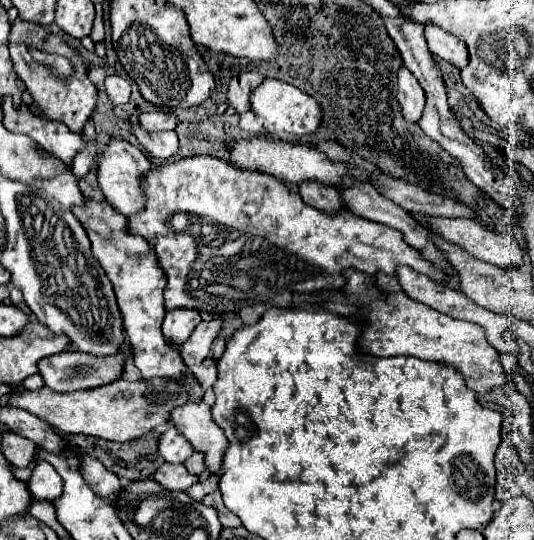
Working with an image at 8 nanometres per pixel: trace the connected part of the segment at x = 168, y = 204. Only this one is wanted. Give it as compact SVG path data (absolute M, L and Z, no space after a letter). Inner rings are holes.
M190 156L152 168L146 172L146 176L142 176L142 194L146 194L146 208L134 216L128 216L128 232L146 238L156 252L160 268L168 278L164 288L166 310L192 308L220 316L246 306L274 304L282 294L332 288L338 290L344 286L342 270L346 268L356 268L366 274L376 274L378 270L394 274L396 266L404 264L436 282L446 282L444 272L422 260L420 252L402 240L402 232L354 216L348 210L338 212L336 216L320 212L304 204L300 194L280 180L260 172L236 170L230 162L214 156ZM178 212L188 216L188 228L184 232L176 232L168 224Z

